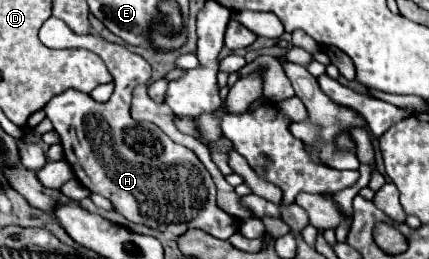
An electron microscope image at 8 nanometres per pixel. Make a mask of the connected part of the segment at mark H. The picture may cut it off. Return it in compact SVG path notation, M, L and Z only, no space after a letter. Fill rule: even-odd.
M54 16L48 18L40 28L40 42L48 48L86 48L94 54L100 54L104 58L104 64L108 66L108 72L114 76L114 86L116 88L114 88L112 98L106 104L98 104L96 100L92 100L84 92L64 90L62 94L54 96L44 108L46 116L54 124L54 130L60 134L66 162L72 166L74 176L88 190L108 198L112 202L114 212L122 214L126 220L130 220L134 224L144 224L144 226L150 226L150 228L160 228L160 230L172 232L174 236L182 236L190 228L200 228L214 238L228 240L232 234L236 234L240 230L240 224L238 224L236 218L218 210L214 182L212 182L208 170L198 160L198 156L192 154L192 150L186 150L184 146L172 142L154 124L150 124L150 122L138 124L138 122L132 120L132 116L130 116L132 88L136 84L146 84L150 80L150 64L142 56L126 50L120 44L108 42L102 36L76 34L66 26L66 22L62 22L60 18L54 18Z

